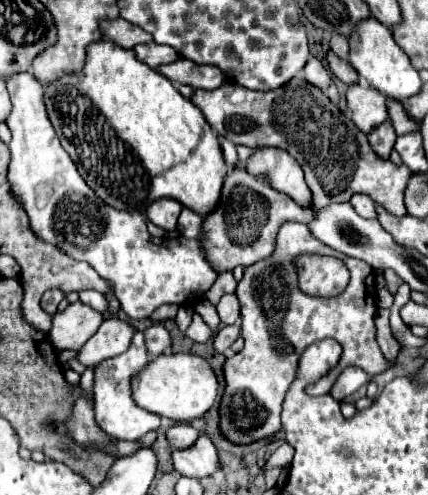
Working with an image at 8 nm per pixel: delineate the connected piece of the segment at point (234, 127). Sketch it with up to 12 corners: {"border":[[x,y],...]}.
{"border":[[303,78],[191,102],[233,144],[289,152],[315,208],[359,192],[396,216],[411,170]]}

